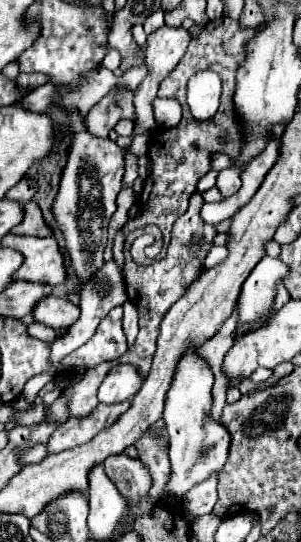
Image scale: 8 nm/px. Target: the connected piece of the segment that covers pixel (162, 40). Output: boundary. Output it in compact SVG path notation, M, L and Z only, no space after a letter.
M163 25L159 27L157 31L153 31L149 37L147 37L147 55L145 55L145 65L149 69L145 81L139 85L139 89L135 91L135 113L137 113L137 125L135 125L135 131L133 131L133 137L139 135L139 133L145 133L145 135L151 135L155 133L157 125L155 125L155 119L153 119L153 111L151 111L151 101L155 99L157 95L157 89L159 89L159 83L177 67L177 63L181 61L181 57L185 55L185 49L191 41L191 35L189 31L185 31L183 27L169 27L169 25Z

